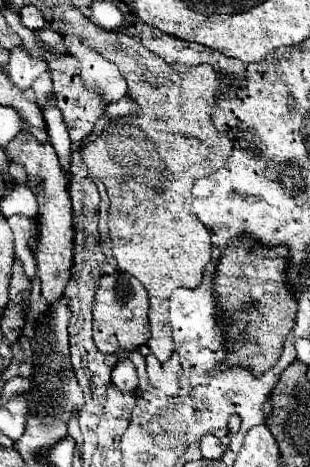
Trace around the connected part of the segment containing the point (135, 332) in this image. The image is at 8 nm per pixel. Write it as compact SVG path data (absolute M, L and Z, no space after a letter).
M126 272L104 274L98 284L96 300L94 300L94 342L100 352L116 354L116 352L134 352L150 338L148 326L148 292L144 286Z

